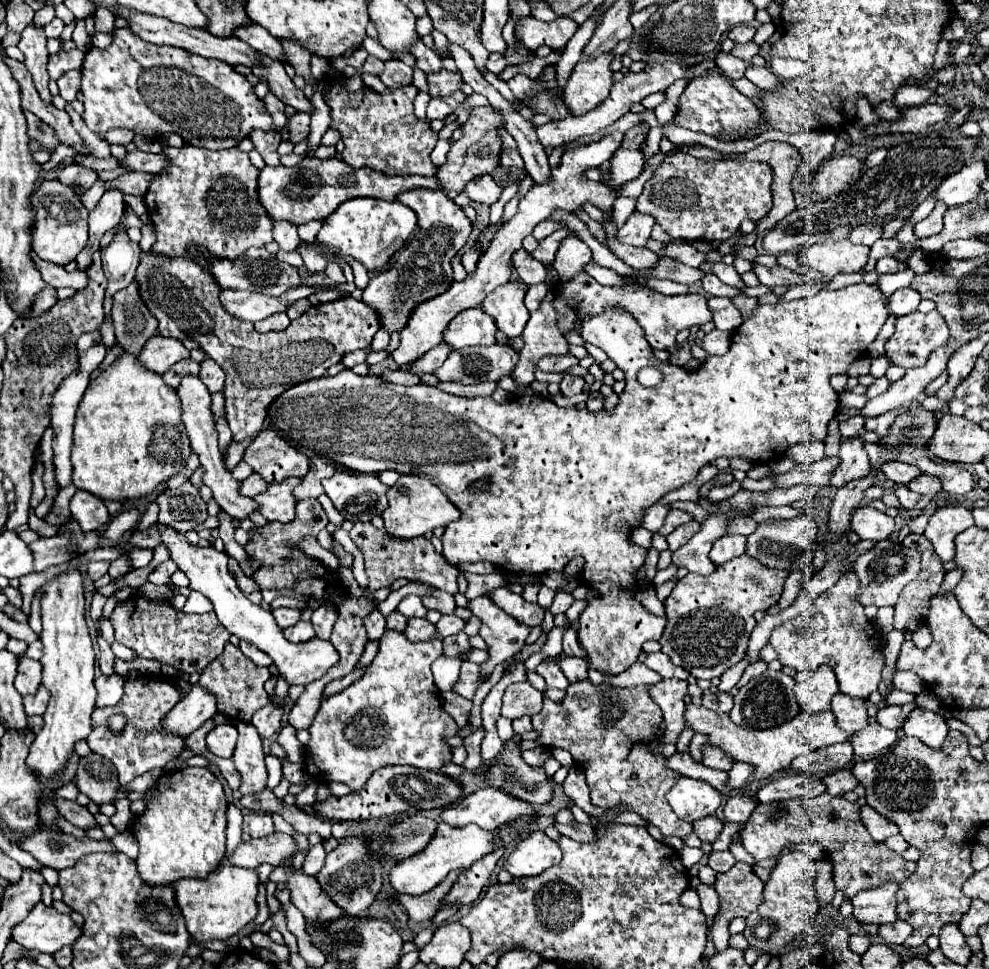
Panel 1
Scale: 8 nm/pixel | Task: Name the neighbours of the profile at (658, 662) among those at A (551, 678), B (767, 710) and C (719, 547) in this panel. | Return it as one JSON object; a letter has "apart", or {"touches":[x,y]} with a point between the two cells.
{"A":"apart","B":"apart","C":"apart"}

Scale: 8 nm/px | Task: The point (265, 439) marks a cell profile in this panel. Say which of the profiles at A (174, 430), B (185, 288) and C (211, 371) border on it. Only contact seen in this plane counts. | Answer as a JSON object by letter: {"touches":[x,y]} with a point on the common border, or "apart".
{"A":"apart","B":{"touches":[260,432]},"C":"apart"}

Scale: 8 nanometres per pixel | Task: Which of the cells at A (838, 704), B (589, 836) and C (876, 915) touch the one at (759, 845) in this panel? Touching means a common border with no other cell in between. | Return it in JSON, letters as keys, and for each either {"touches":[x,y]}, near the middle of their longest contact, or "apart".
{"A":"apart","B":"apart","C":{"touches":[875,887]}}

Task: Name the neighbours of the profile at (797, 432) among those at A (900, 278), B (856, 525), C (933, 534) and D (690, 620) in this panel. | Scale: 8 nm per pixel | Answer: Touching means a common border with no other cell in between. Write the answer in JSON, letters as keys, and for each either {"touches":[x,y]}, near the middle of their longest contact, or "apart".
{"A":{"touches":[881,294]},"B":"apart","C":"apart","D":{"touches":[663,628]}}

